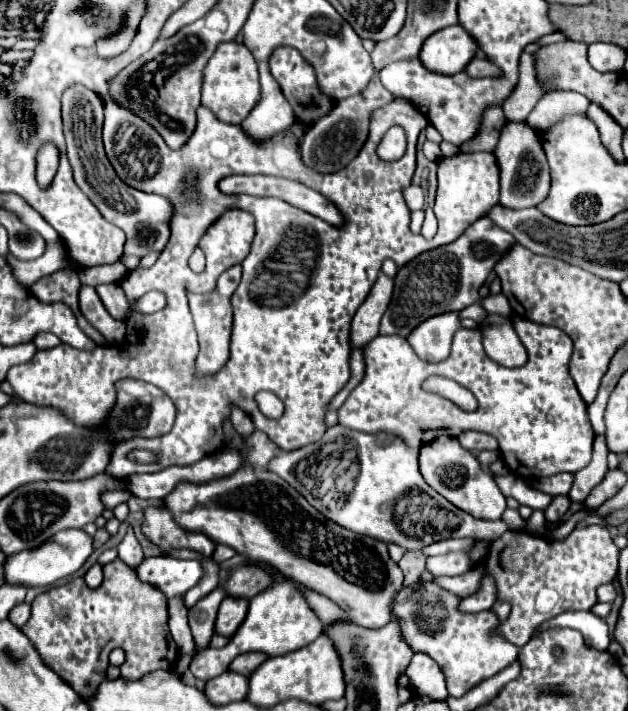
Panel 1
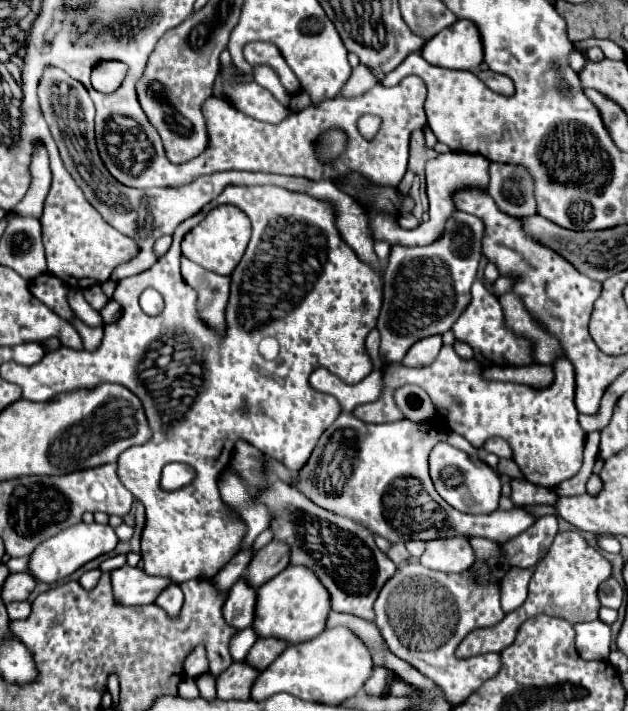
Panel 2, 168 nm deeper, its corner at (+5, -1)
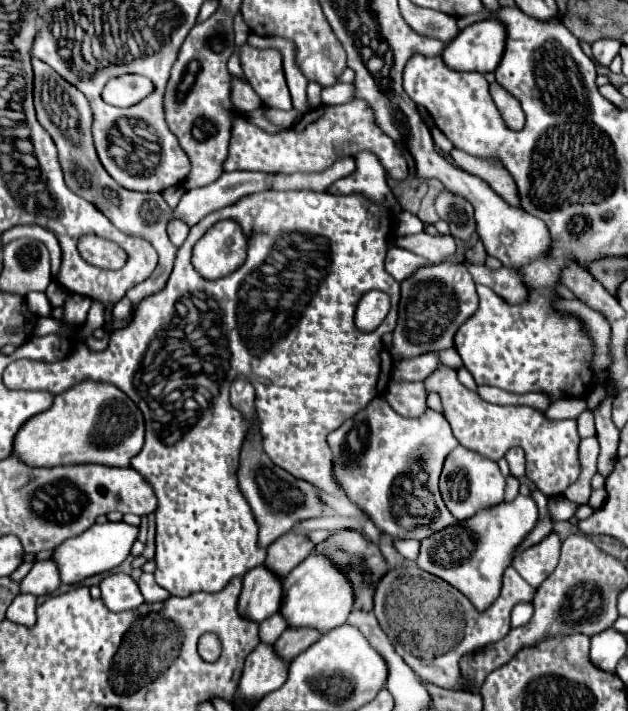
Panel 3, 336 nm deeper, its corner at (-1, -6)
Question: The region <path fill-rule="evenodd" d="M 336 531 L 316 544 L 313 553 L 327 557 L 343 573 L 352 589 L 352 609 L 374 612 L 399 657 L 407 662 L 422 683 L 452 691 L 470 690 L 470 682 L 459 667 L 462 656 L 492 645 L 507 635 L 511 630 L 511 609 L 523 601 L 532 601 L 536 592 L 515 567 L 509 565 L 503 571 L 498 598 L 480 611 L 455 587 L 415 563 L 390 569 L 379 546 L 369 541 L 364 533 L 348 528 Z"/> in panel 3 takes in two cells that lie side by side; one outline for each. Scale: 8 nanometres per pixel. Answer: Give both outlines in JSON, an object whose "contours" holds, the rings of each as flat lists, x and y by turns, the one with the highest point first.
{"contours":[[[336,529,335,534,325,538,323,542,315,545,313,553,327,557,336,569,343,573,352,589,354,606,352,609,357,611,372,612,374,607,375,591,383,576,386,576,390,567,387,559,383,556,378,545,369,541,364,533,352,529]],[[407,563,402,567,389,569,386,576,379,582,374,596,373,612,379,621,379,626,393,643,395,651,404,662,412,668,422,683,436,684,441,688,452,691,470,690,470,682,465,679,459,667,460,659,467,653,492,645,503,638,511,630,511,609,518,603,532,601,536,589,530,586,518,574,515,567,509,565,503,571,502,585,498,598,485,610,478,610,475,605,459,590,442,578,425,572,415,563]]]}

